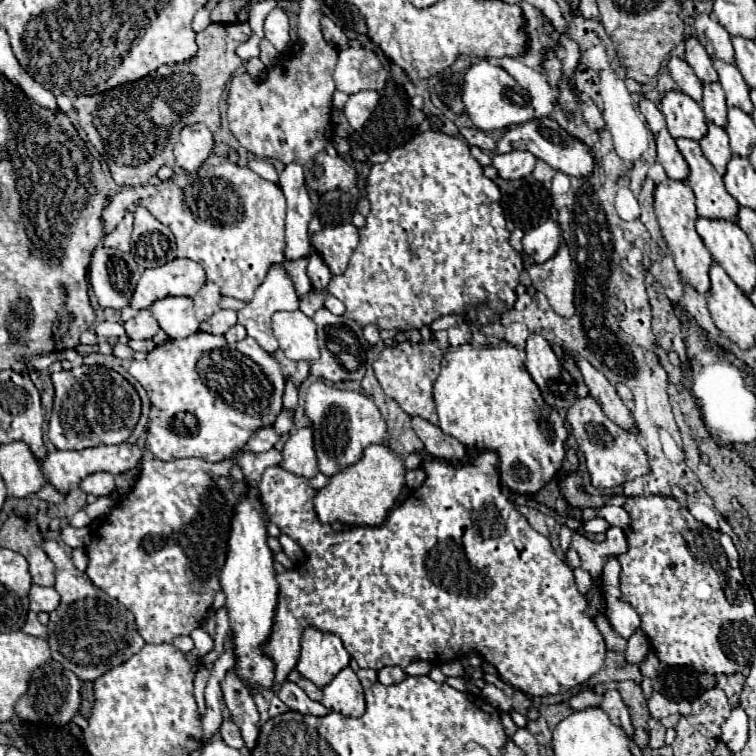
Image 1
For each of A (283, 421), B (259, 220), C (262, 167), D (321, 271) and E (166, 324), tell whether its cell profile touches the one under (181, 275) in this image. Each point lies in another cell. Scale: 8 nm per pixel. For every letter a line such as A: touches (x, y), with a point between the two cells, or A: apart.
A: apart
B: touches (195, 262)
C: apart
D: apart
E: touches (169, 296)

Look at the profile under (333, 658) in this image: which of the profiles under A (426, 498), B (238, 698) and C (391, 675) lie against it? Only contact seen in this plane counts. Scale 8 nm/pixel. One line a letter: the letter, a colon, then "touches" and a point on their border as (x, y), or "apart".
A: touches (321, 631)
B: apart
C: apart

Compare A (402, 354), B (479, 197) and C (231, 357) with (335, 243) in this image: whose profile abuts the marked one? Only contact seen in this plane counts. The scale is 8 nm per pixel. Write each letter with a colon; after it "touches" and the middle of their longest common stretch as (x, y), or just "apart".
A: apart
B: touches (351, 256)
C: apart

